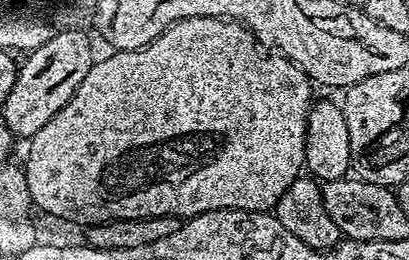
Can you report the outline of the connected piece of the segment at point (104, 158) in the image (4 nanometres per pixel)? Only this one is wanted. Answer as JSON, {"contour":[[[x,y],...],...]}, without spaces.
{"contour":[[[190,17],[178,21],[149,45],[137,51],[112,51],[105,59],[97,58],[92,64],[90,73],[82,77],[82,85],[38,129],[38,133],[27,140],[28,160],[22,163],[26,185],[30,189],[30,197],[37,208],[40,207],[48,215],[57,215],[60,219],[73,219],[76,223],[91,225],[105,223],[115,219],[149,219],[163,215],[191,217],[210,213],[218,209],[242,209],[243,211],[271,212],[282,193],[296,179],[301,178],[306,164],[306,129],[308,114],[312,111],[314,84],[301,67],[295,67],[289,59],[275,53],[265,53],[256,38],[240,23],[231,19],[215,19],[214,17]]]}

